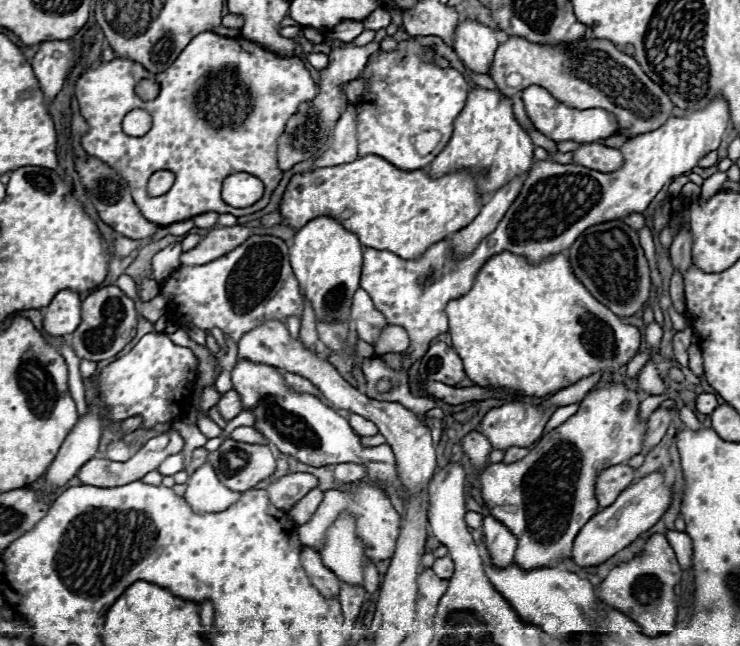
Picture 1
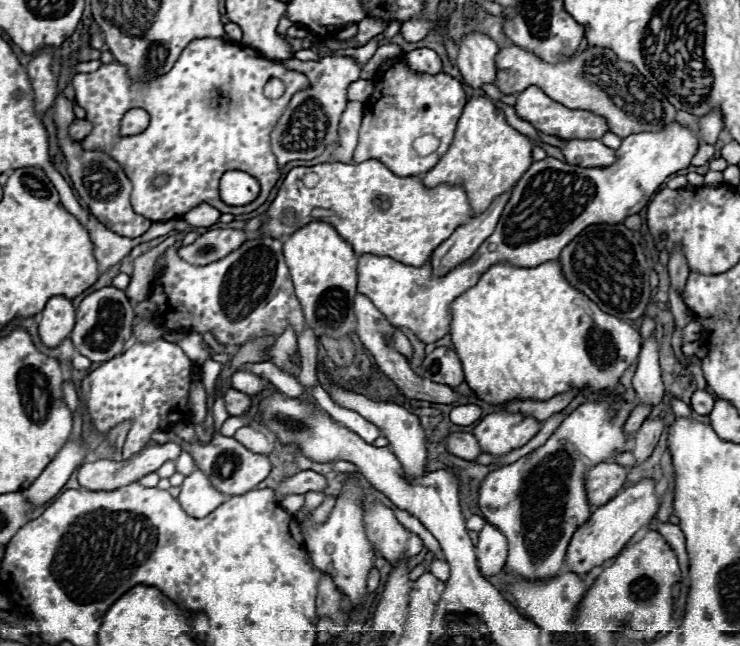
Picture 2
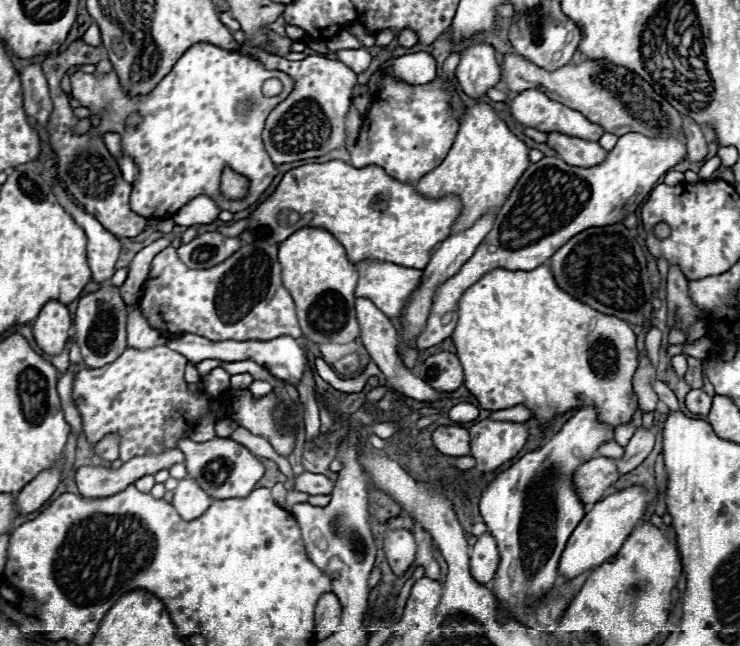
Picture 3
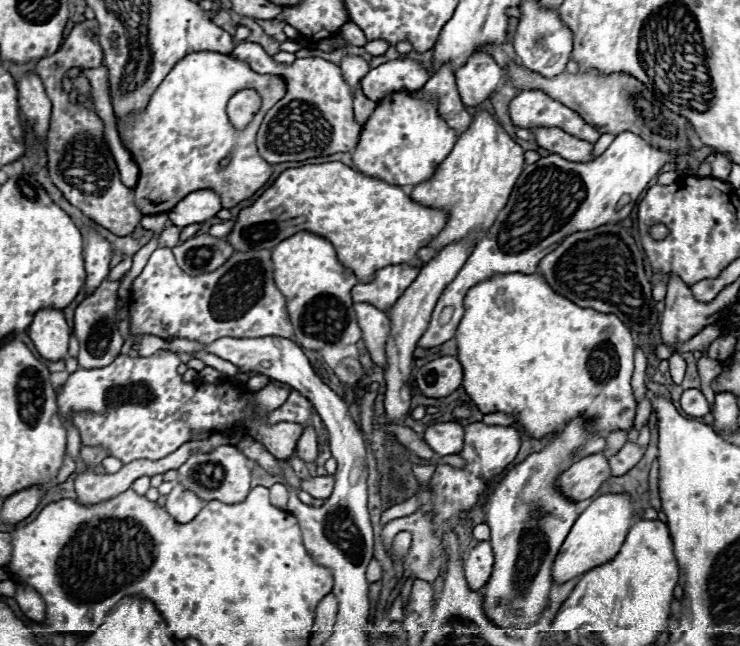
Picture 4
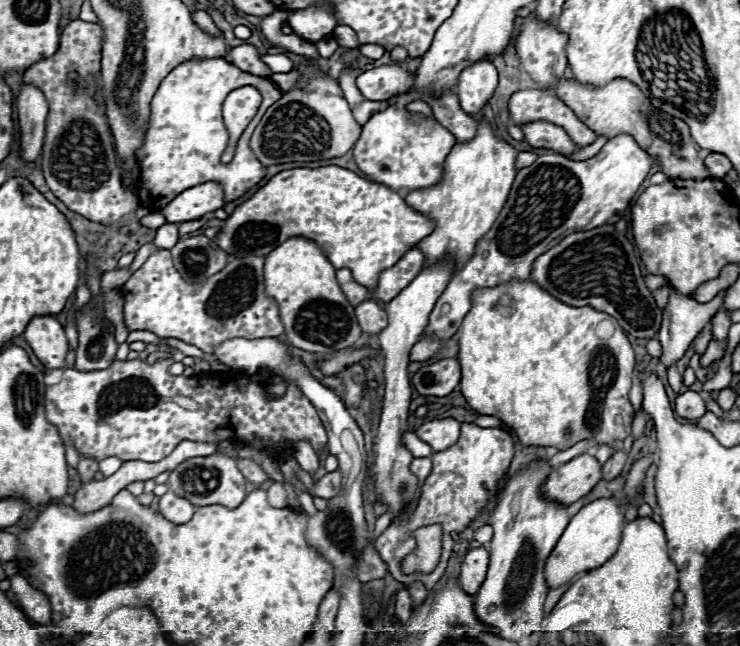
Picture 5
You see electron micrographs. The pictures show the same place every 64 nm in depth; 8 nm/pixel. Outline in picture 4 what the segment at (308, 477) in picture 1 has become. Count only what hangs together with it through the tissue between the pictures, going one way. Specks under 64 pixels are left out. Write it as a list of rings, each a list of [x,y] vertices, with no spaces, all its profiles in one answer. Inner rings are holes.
[[[318,476],[302,480],[302,490],[306,490],[314,498],[328,498],[334,488],[334,476]]]

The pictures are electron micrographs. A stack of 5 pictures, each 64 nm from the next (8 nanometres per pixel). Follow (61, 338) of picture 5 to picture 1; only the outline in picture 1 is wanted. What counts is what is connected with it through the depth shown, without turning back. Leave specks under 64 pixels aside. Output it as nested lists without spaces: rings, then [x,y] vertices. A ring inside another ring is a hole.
[[[62,290],[44,308],[44,332],[50,338],[62,338],[72,334],[80,324],[80,294]]]

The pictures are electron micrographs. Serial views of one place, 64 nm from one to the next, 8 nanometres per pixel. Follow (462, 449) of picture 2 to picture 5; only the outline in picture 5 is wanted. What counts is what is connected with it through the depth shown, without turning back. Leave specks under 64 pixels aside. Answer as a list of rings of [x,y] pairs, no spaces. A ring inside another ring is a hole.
[[[454,418],[430,420],[430,422],[424,422],[422,426],[418,426],[414,432],[416,432],[416,436],[420,440],[430,444],[434,452],[442,452],[442,450],[450,448],[458,440],[460,422],[456,422]]]

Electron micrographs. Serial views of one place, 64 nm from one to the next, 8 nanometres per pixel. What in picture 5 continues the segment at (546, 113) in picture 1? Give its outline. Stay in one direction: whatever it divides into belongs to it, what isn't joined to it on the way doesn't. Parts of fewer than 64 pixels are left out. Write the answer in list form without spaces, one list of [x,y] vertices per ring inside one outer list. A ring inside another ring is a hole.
[[[518,90],[512,94],[508,108],[514,124],[544,120],[554,126],[562,126],[566,134],[570,134],[570,140],[578,142],[578,146],[588,146],[596,140],[596,134],[582,124],[562,100],[544,90]]]

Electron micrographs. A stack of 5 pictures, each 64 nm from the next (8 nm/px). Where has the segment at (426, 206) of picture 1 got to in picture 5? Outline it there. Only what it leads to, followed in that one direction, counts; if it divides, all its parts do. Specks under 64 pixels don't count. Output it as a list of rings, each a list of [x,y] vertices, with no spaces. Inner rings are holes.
[[[320,166],[282,170],[272,176],[246,202],[234,208],[234,212],[224,220],[214,240],[218,242],[218,248],[226,250],[230,258],[244,258],[246,254],[266,256],[270,250],[274,250],[288,238],[302,236],[316,242],[334,268],[348,268],[358,284],[366,286],[368,290],[374,290],[378,274],[396,264],[408,250],[414,248],[416,242],[426,238],[430,232],[432,222],[406,206],[404,198],[396,190],[364,180],[358,174],[340,166]]]

